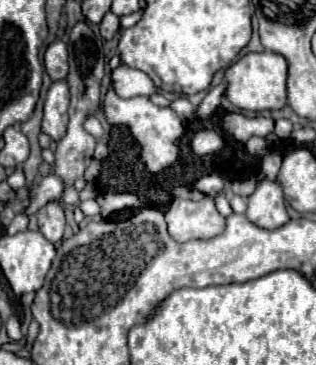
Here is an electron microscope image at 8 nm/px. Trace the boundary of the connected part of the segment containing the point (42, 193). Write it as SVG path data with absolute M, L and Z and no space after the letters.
M56 175L42 177L32 189L30 189L30 205L24 209L24 215L34 215L40 207L44 207L48 201L56 199L62 191L62 181Z

